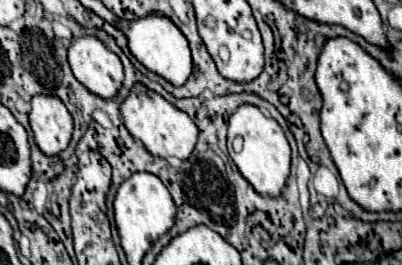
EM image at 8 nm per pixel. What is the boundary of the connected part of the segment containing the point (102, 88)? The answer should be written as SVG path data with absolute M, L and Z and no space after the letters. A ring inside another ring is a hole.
M84 35L74 39L68 49L68 63L74 69L74 77L92 93L104 99L118 93L124 79L122 63L98 37Z

